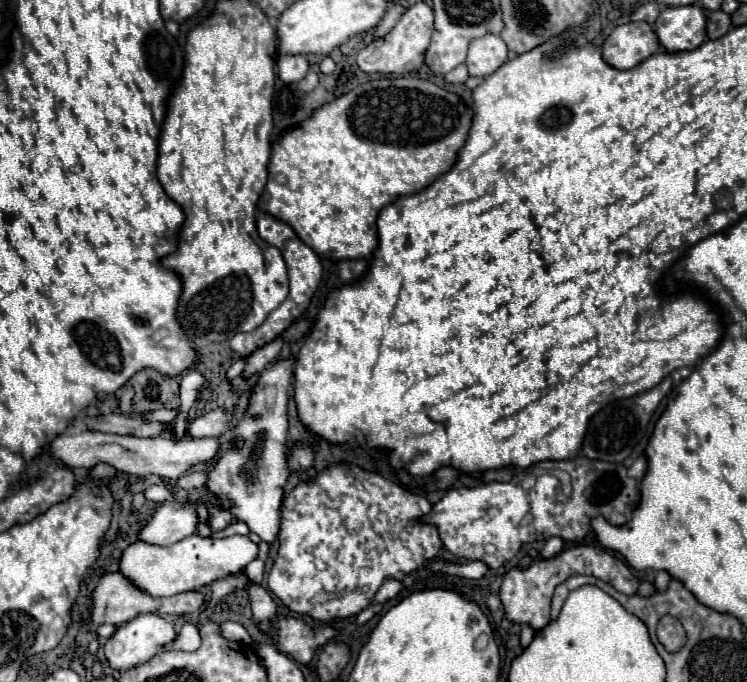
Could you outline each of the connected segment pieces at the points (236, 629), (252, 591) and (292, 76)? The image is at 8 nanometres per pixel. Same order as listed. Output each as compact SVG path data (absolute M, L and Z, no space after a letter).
M225 621L221 625L221 633L229 639L229 641L239 641L239 643L251 643L251 637L249 633L239 625L239 623L233 623L233 621Z
M249 583L247 593L249 593L251 607L253 607L253 617L257 621L277 617L277 605L275 605L275 601L271 599L271 595L269 595L269 591L265 587L261 587L257 583Z
M279 55L277 69L283 83L297 83L307 75L309 63L303 55Z

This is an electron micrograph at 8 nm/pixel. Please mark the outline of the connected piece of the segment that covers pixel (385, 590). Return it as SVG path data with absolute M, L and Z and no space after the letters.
M387 579L385 583L383 583L383 587L377 591L377 595L375 595L375 603L385 603L385 601L389 601L389 599L393 599L397 593L399 593L399 589L401 589L401 581L395 581L395 579Z

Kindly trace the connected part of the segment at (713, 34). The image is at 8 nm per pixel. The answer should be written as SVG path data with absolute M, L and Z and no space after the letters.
M709 11L707 13L707 39L719 39L731 29L731 17L725 11Z

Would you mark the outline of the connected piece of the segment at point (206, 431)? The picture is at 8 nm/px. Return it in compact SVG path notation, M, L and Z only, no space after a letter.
M217 409L203 417L195 417L193 421L189 421L187 435L191 435L191 437L219 437L231 429L231 423L233 423L231 413L225 409Z

